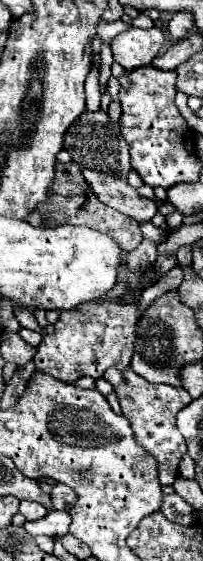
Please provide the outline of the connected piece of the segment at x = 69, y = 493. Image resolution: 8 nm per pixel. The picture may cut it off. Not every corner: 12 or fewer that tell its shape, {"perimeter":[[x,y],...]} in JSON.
{"perimeter":[[55,483],[55,509],[71,511],[77,493],[71,487]]}

